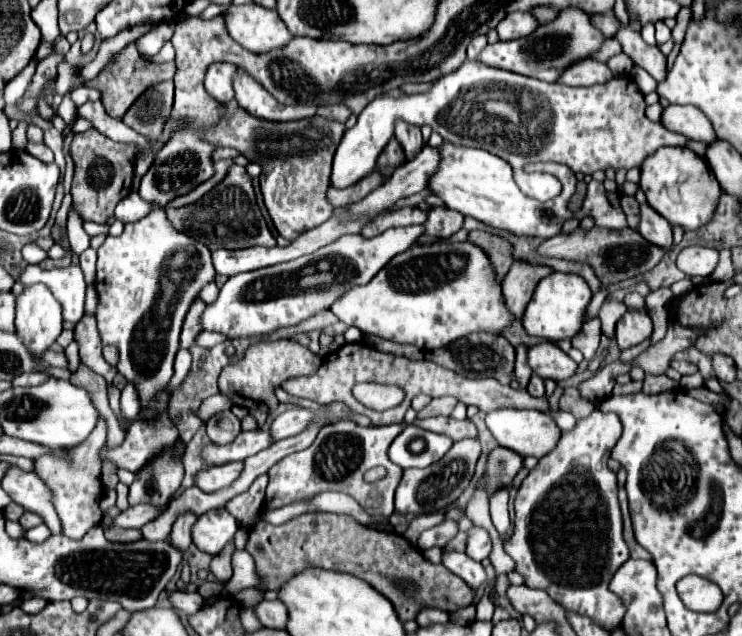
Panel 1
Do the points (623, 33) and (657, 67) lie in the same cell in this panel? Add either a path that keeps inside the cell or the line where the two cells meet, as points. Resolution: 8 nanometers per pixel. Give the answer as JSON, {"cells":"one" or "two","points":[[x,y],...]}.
{"cells":"one","points":[[638,45]]}

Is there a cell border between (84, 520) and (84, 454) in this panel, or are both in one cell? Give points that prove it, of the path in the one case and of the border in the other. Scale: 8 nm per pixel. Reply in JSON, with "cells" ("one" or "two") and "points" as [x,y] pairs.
{"cells":"one","points":[[83,497]]}

